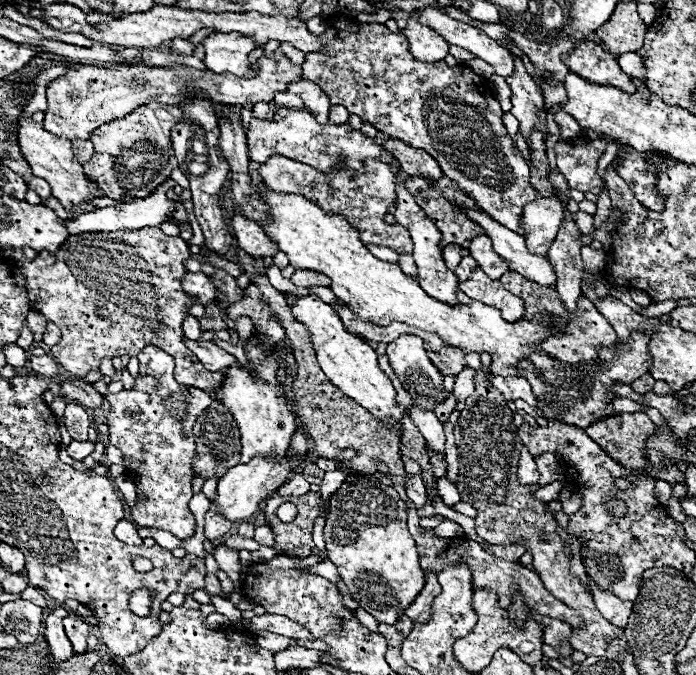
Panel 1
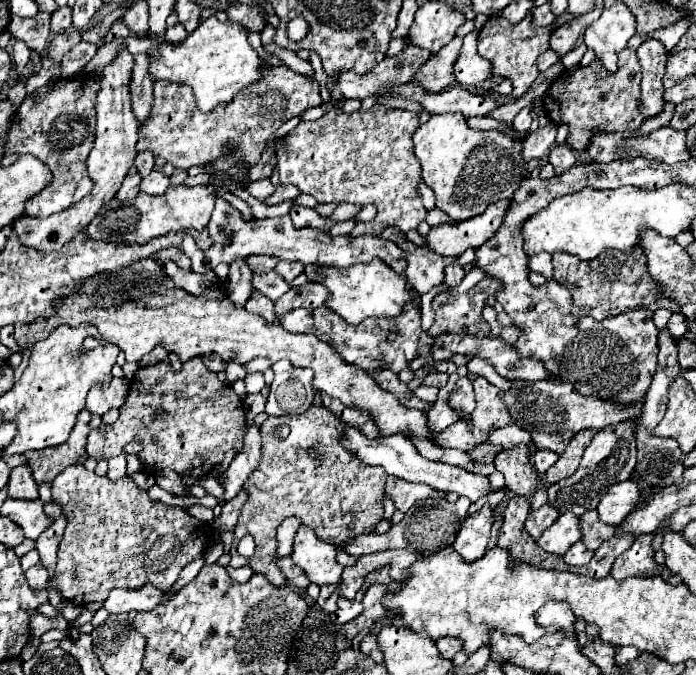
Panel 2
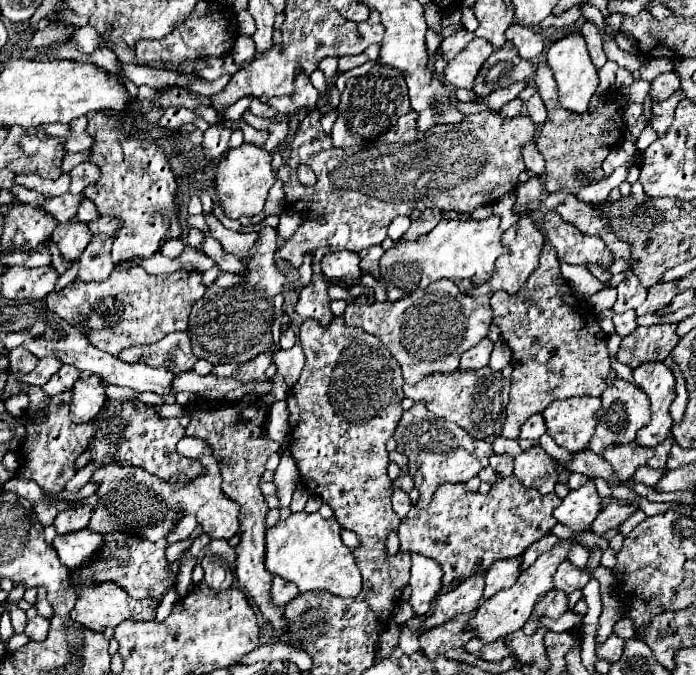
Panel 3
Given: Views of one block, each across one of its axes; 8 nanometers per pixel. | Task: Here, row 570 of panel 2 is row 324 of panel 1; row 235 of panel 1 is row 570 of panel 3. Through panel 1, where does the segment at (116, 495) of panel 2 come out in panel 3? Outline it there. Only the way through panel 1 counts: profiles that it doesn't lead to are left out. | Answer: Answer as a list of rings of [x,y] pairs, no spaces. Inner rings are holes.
[[[118,532],[118,536],[104,536],[104,546],[100,548],[100,554],[94,558],[94,564],[86,564],[86,568],[80,568],[72,572],[74,584],[80,582],[116,582],[118,586],[126,588],[130,596],[134,598],[162,598],[174,584],[174,576],[166,570],[168,562],[164,558],[166,550],[166,538],[150,544],[148,540],[130,540],[124,532]]]

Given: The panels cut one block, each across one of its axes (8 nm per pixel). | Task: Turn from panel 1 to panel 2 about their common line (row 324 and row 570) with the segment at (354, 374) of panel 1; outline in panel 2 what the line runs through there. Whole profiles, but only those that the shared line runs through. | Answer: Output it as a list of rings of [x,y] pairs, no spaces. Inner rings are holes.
[[[300,526],[294,538],[294,564],[302,566],[314,584],[338,584],[344,566],[336,562],[338,548],[320,540],[310,528]]]

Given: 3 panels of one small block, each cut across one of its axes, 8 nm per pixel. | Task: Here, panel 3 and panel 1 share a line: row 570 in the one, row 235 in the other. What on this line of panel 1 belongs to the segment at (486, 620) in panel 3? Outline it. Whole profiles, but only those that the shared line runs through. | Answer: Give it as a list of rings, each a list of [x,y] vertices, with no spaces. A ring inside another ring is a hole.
[[[556,196],[540,198],[534,200],[534,204],[528,204],[526,212],[522,212],[522,228],[530,252],[546,256],[550,244],[556,238],[556,232],[562,226],[562,220],[564,204]]]

